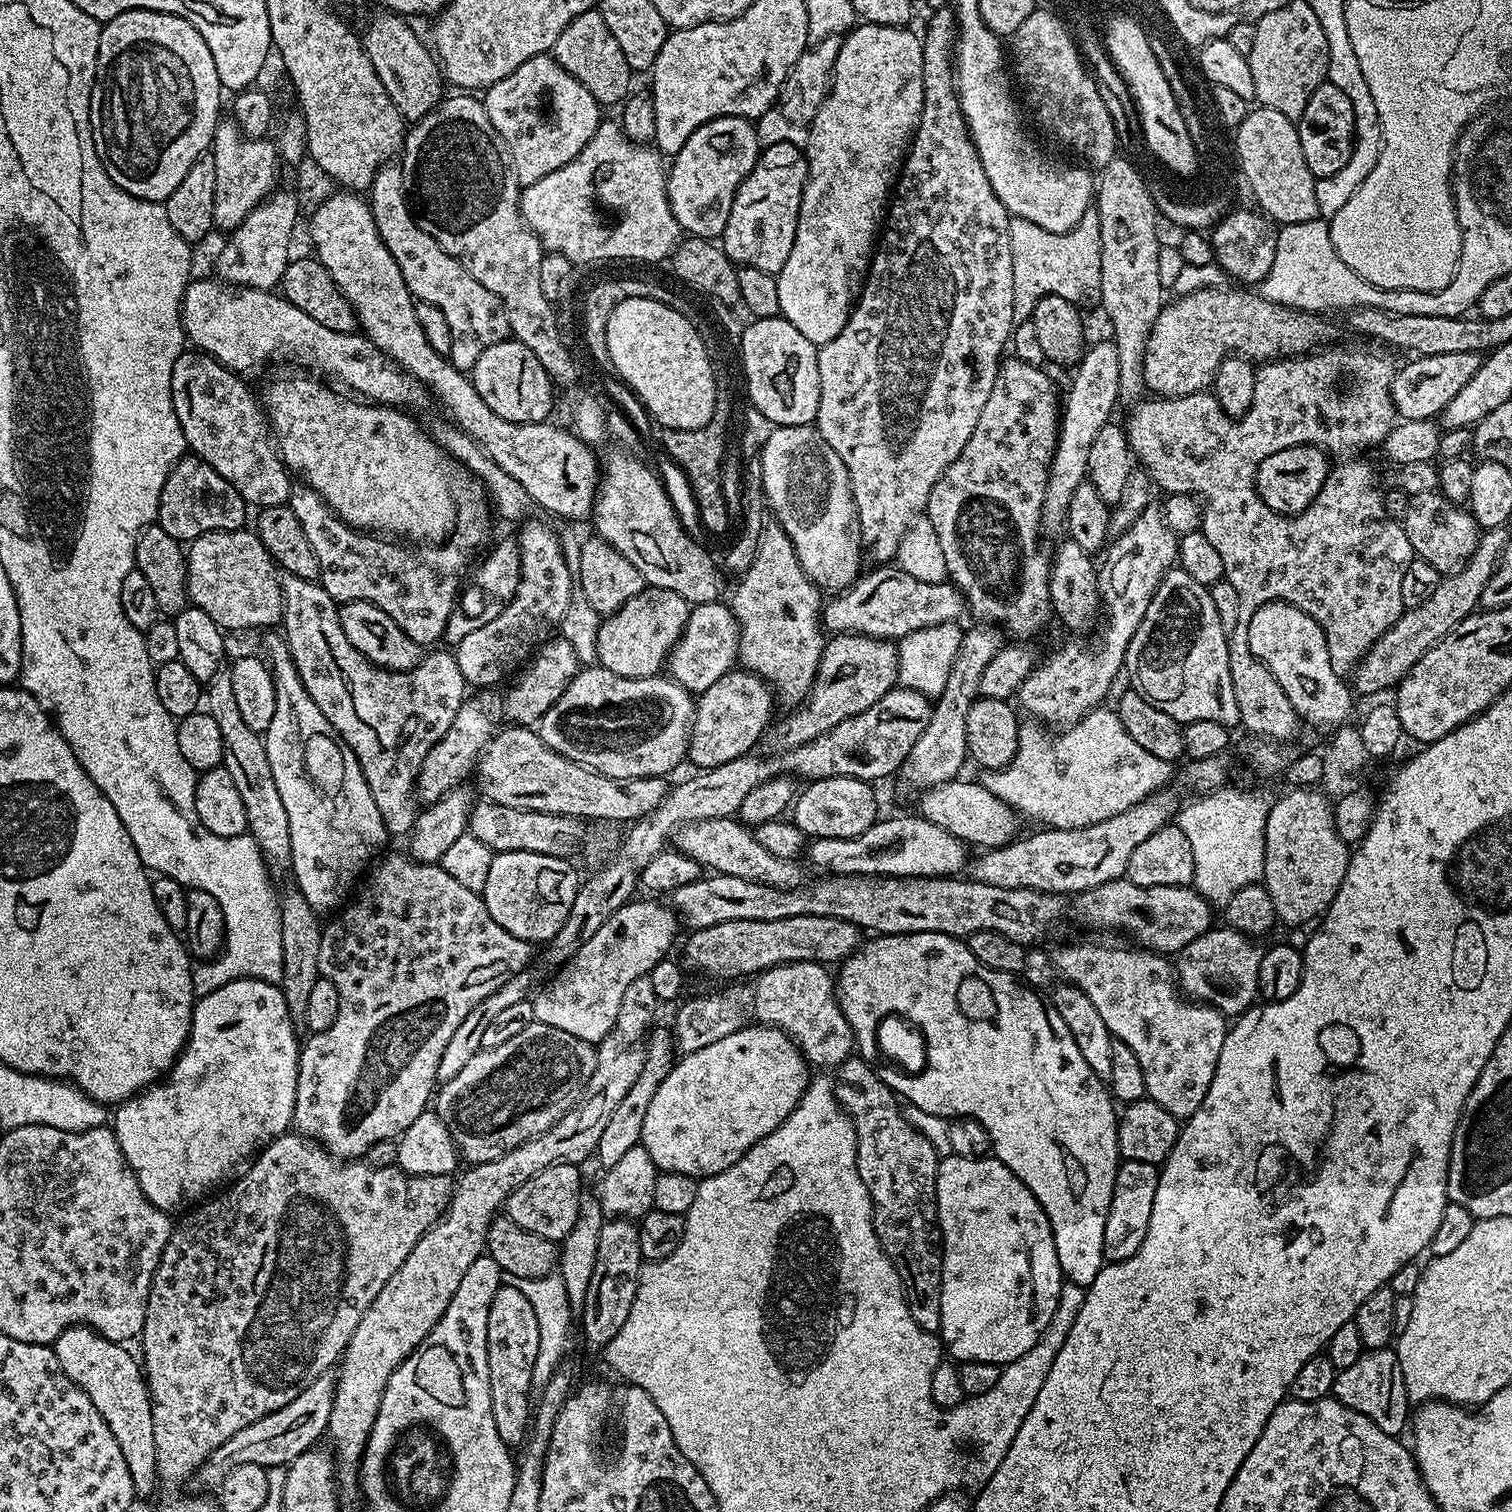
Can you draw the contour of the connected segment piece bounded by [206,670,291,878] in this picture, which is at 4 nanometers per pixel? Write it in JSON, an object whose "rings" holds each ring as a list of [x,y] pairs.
{"rings":[[[221,670],[212,680],[207,681],[206,710],[222,730],[222,766],[230,774],[230,778],[234,778],[238,794],[242,794],[242,806],[246,806],[248,819],[247,835],[252,836],[256,845],[260,847],[260,857],[264,859],[269,873],[278,878],[284,871],[287,873],[291,865],[290,822],[287,821],[273,771],[270,770],[264,736],[250,730],[250,726],[246,726],[246,721],[242,719],[242,714],[238,711],[238,702],[234,699],[234,686],[230,683],[230,671]]]}

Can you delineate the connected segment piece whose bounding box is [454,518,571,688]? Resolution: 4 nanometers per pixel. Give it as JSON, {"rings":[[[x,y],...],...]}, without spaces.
{"rings":[[[528,518],[519,525],[520,581],[518,590],[508,604],[494,618],[494,622],[480,624],[478,630],[466,634],[454,645],[458,670],[462,670],[465,685],[488,688],[499,680],[513,675],[533,655],[541,641],[557,631],[560,619],[570,601],[571,576],[557,529],[540,520]]]}

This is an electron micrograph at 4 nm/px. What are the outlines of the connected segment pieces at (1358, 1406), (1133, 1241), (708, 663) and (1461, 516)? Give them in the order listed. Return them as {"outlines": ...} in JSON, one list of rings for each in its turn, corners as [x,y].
{"outlines":[[[[1395,1347],[1369,1348],[1360,1355],[1358,1362],[1339,1369],[1334,1378],[1332,1396],[1342,1402],[1342,1406],[1350,1406],[1350,1410],[1366,1414],[1366,1418],[1370,1418],[1370,1422],[1374,1422],[1374,1426],[1386,1434],[1399,1437],[1400,1431],[1409,1427],[1410,1401]]],[[[1124,1160],[1117,1167],[1106,1214],[1104,1258],[1107,1263],[1117,1264],[1130,1258],[1130,1254],[1138,1254],[1138,1246],[1142,1246],[1142,1238],[1146,1238],[1146,1230],[1150,1226],[1150,1210],[1154,1206],[1154,1190],[1158,1190],[1159,1177],[1157,1165],[1146,1162]]],[[[724,602],[695,605],[688,613],[688,621],[680,640],[668,653],[666,672],[686,691],[699,694],[710,690],[718,678],[733,671],[737,661],[736,651],[740,645],[740,626],[731,607]]],[[[1439,491],[1408,496],[1402,523],[1406,538],[1410,538],[1413,553],[1419,559],[1430,562],[1441,574],[1451,574],[1463,568],[1464,563],[1474,554],[1474,546],[1480,540],[1481,527],[1467,507],[1453,504],[1440,495]]]]}

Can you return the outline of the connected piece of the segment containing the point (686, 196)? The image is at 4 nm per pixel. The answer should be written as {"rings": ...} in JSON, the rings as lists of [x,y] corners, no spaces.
{"rings":[[[723,116],[698,126],[666,172],[670,210],[680,229],[699,240],[719,241],[726,230],[726,218],[730,218],[734,194],[750,170],[754,170],[761,151],[751,119]]]}

